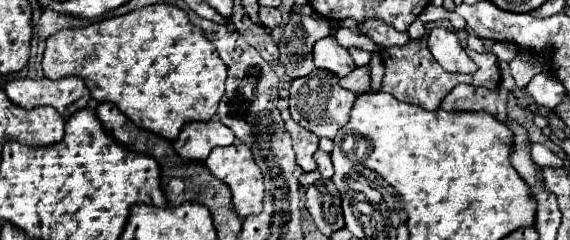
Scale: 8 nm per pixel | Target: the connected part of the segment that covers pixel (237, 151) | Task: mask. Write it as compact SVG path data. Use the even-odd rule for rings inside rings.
M234 143L230 147L212 149L206 159L206 165L214 177L224 181L232 191L232 203L236 213L244 219L248 215L258 215L262 211L262 197L264 197L264 181L260 179L260 167L254 163L252 151L244 143Z

